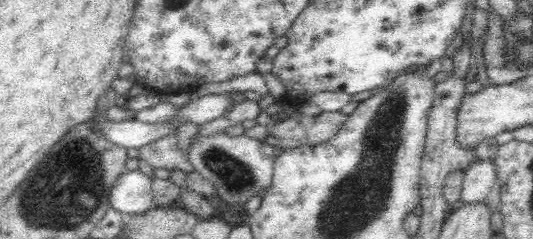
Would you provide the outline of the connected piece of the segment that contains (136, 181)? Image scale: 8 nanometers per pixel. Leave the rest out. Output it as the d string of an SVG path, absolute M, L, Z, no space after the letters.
M125 170L122 175L117 177L117 180L114 182L114 186L109 194L109 204L111 208L114 208L116 211L119 211L126 219L134 217L135 215L143 214L145 211L148 211L153 206L153 192L151 184L153 179L149 176L146 176L140 170Z

